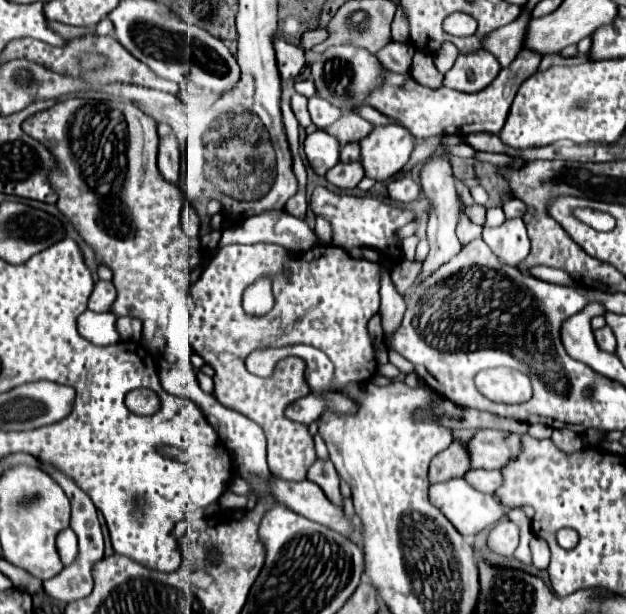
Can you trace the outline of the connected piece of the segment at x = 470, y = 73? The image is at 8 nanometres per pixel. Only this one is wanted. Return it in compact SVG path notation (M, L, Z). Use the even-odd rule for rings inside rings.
M477 50L463 54L455 60L453 68L445 74L445 86L463 92L479 92L493 82L501 66L493 54L487 50Z

